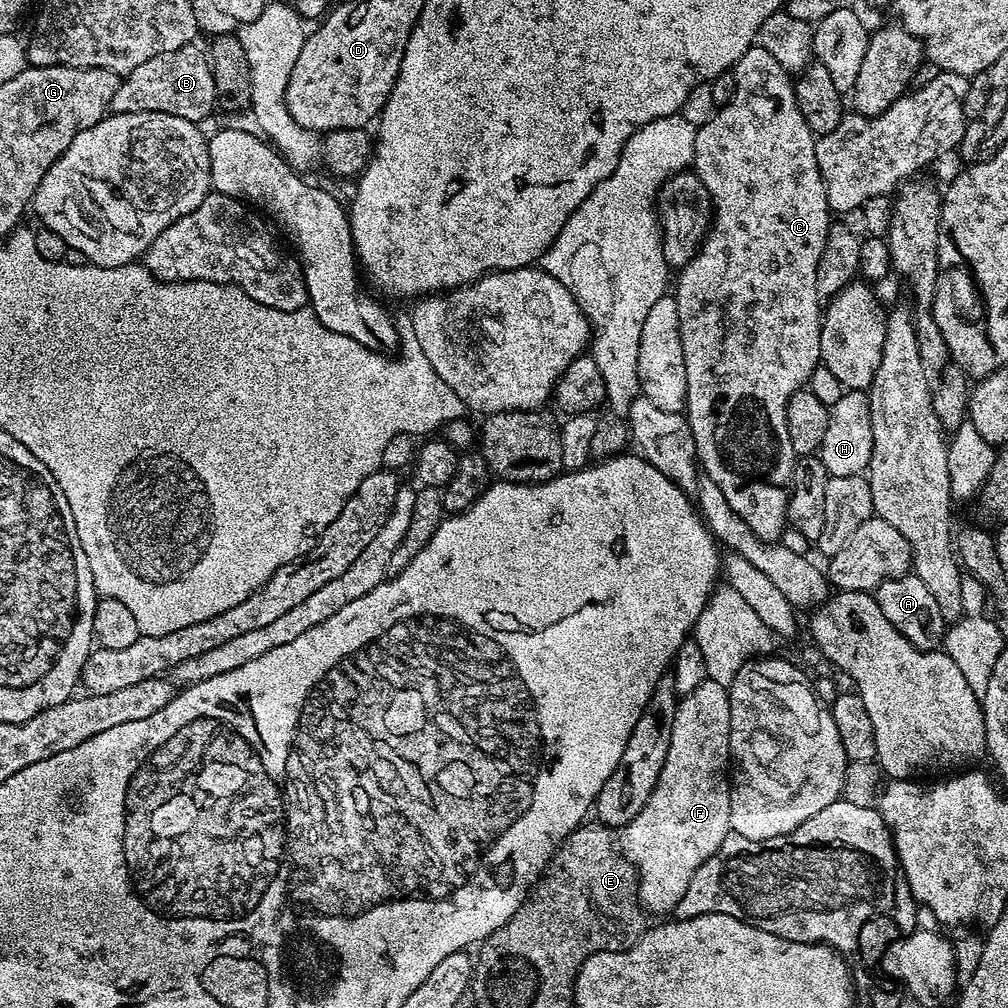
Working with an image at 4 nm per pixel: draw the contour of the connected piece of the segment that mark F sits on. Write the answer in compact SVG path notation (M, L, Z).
M706 679L692 693L679 697L669 749L649 800L636 817L618 832L618 847L636 867L640 882L640 902L649 913L671 913L682 902L694 870L706 862L730 835L730 698L725 685Z

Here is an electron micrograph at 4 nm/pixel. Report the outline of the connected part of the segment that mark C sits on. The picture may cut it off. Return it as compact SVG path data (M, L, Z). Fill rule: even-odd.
M758 46L750 47L742 58L738 58L735 68L731 69L734 78L734 94L728 104L721 104L716 109L714 118L696 129L694 138L694 158L692 168L706 186L708 195L712 197L713 218L701 245L696 253L679 269L674 280L674 297L678 306L678 322L681 326L682 354L685 355L686 390L688 391L686 415L690 422L690 430L694 434L696 458L703 475L710 477L722 490L723 497L746 522L746 526L760 540L776 542L781 539L788 519L788 493L792 483L795 453L790 440L787 422L788 400L796 391L803 389L809 383L811 374L820 358L820 321L822 319L822 301L817 291L818 262L822 257L823 247L826 246L828 227L830 225L830 209L826 198L826 186L822 182L822 174L818 170L816 157L817 137L806 126L806 118L802 118L802 110L798 110L796 90L793 77L778 61Z

